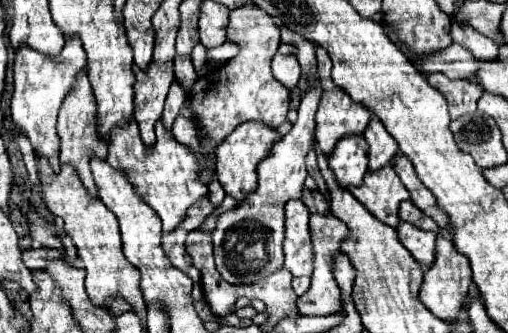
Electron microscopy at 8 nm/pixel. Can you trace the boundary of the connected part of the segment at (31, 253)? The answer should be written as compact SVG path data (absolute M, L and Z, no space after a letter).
M24 249L22 259L24 265L30 271L34 271L34 269L46 269L46 261L54 261L54 259L66 261L66 255L60 255L60 251L56 249Z

